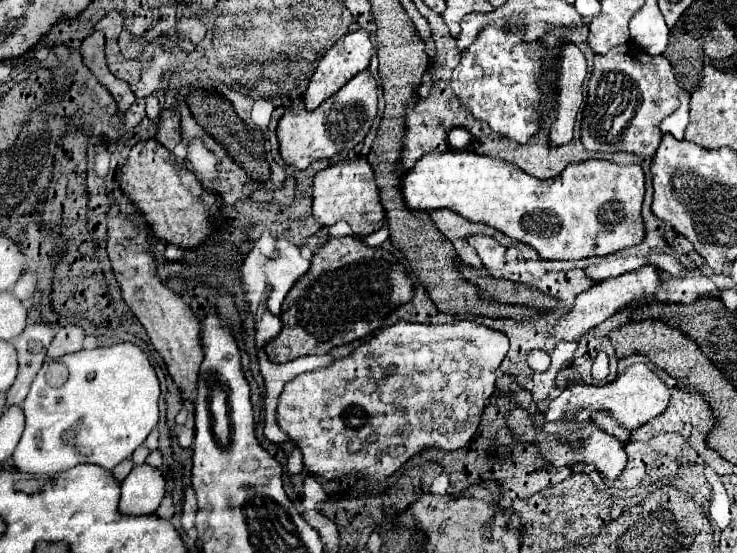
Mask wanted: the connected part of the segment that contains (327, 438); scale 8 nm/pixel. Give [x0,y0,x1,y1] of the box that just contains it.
[278,322,508,482]

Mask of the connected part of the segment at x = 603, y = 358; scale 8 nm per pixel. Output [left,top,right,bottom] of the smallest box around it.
[592,352,608,380]

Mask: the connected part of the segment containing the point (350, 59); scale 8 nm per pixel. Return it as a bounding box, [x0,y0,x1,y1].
[304,30,372,110]

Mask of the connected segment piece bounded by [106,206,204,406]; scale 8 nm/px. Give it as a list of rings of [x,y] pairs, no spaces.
[[[112,206],[114,212],[108,216],[108,258],[112,264],[112,270],[116,274],[116,280],[122,288],[122,298],[134,312],[134,316],[140,320],[140,324],[146,328],[150,342],[154,350],[162,356],[166,362],[168,374],[172,376],[174,384],[182,392],[184,406],[194,406],[196,400],[196,388],[198,388],[198,370],[204,360],[204,352],[200,346],[200,326],[190,310],[190,306],[174,294],[170,288],[166,288],[158,276],[156,276],[156,266],[154,260],[148,252],[148,240],[146,232],[140,232],[134,226],[136,214],[120,214],[118,206]]]

